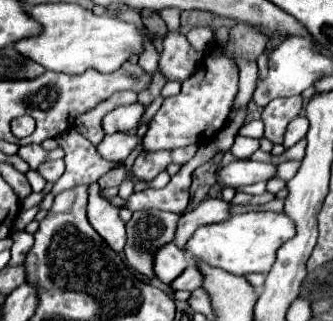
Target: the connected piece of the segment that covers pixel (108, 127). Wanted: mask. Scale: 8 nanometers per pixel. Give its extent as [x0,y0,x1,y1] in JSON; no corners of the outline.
[102,103,146,135]

